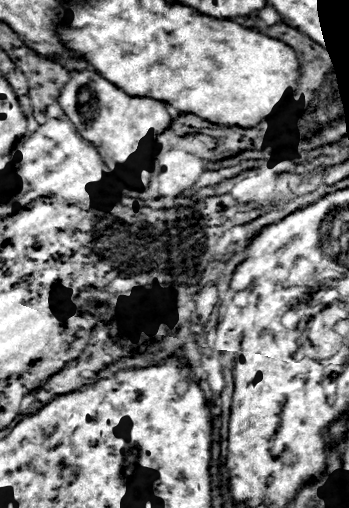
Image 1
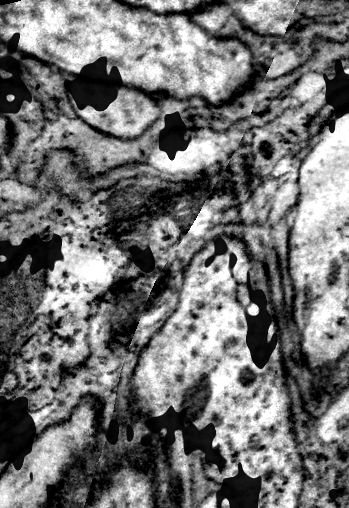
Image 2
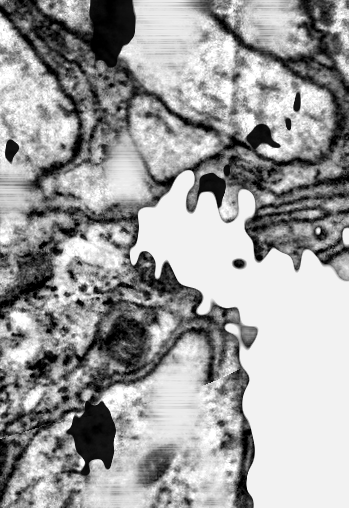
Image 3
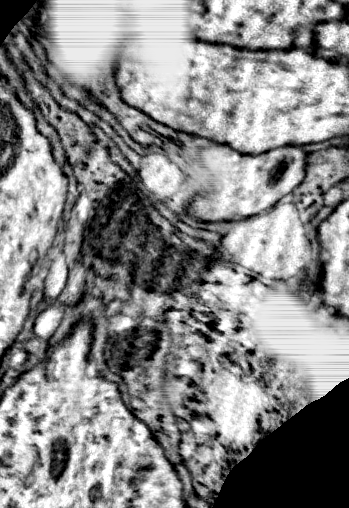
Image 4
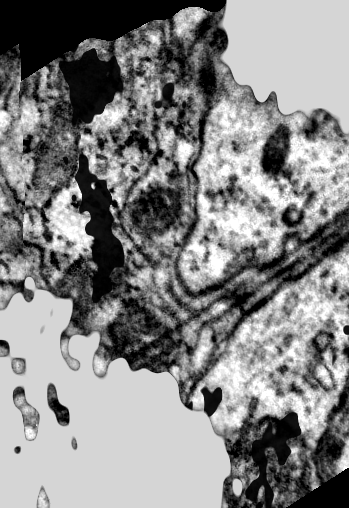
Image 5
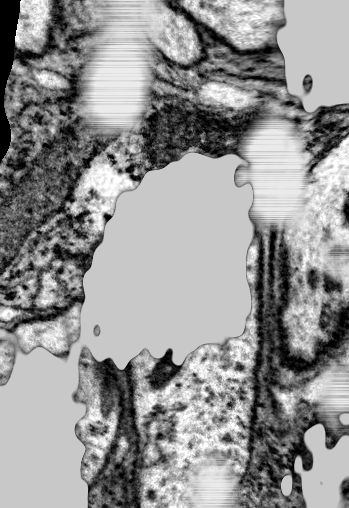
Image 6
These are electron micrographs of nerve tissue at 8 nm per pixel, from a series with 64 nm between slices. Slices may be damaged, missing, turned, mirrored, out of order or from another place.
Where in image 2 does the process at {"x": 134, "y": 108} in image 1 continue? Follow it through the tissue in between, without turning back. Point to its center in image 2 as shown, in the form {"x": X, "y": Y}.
{"x": 124, "y": 113}

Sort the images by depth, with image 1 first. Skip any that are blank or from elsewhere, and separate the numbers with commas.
1, 4, 3, 5, 2, 6

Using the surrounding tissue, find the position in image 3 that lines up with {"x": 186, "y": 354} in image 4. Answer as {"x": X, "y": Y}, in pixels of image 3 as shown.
{"x": 89, "y": 327}

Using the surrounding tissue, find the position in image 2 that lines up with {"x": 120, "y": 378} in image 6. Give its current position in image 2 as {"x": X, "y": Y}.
{"x": 154, "y": 411}

